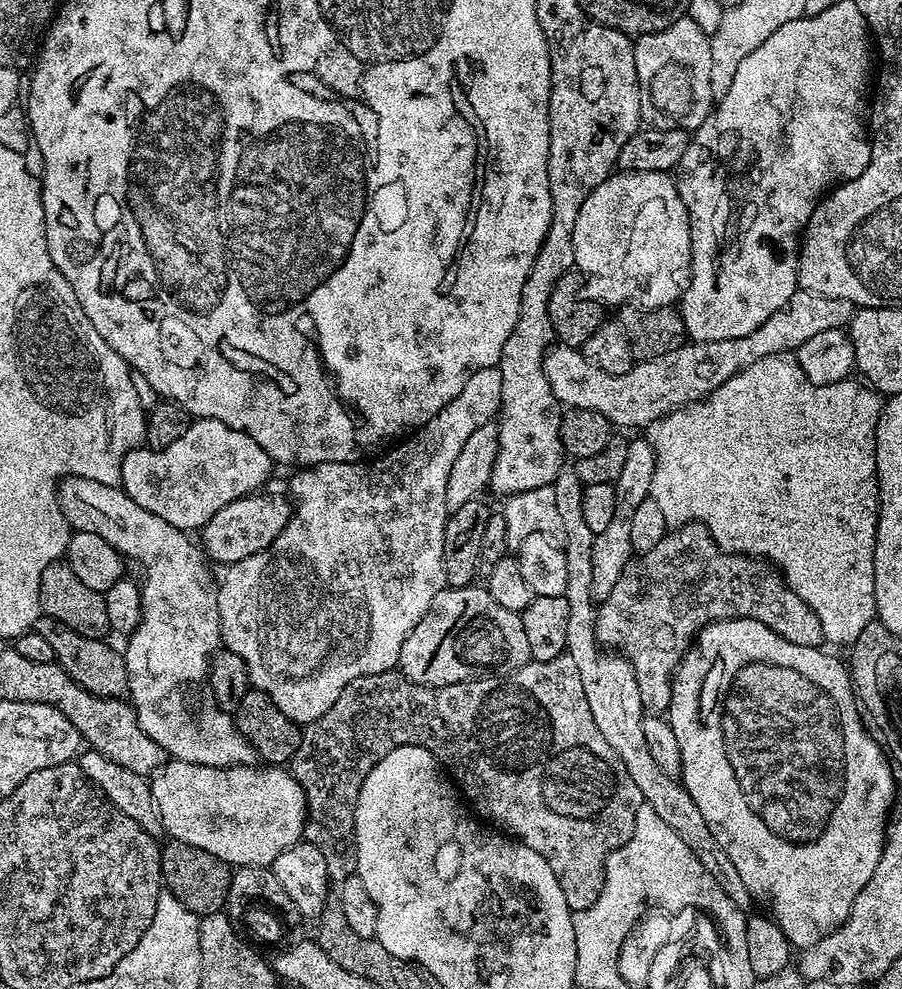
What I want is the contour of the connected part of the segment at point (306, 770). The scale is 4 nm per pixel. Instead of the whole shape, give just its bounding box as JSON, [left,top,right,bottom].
[290,654,644,914]

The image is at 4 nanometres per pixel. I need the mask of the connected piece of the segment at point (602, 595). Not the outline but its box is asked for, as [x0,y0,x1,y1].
[590,438,656,602]

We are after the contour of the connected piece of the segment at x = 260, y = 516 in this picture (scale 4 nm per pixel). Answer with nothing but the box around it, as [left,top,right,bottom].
[202,494,294,566]

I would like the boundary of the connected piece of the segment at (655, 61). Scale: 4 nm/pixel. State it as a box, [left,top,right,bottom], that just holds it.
[634,14,714,130]

